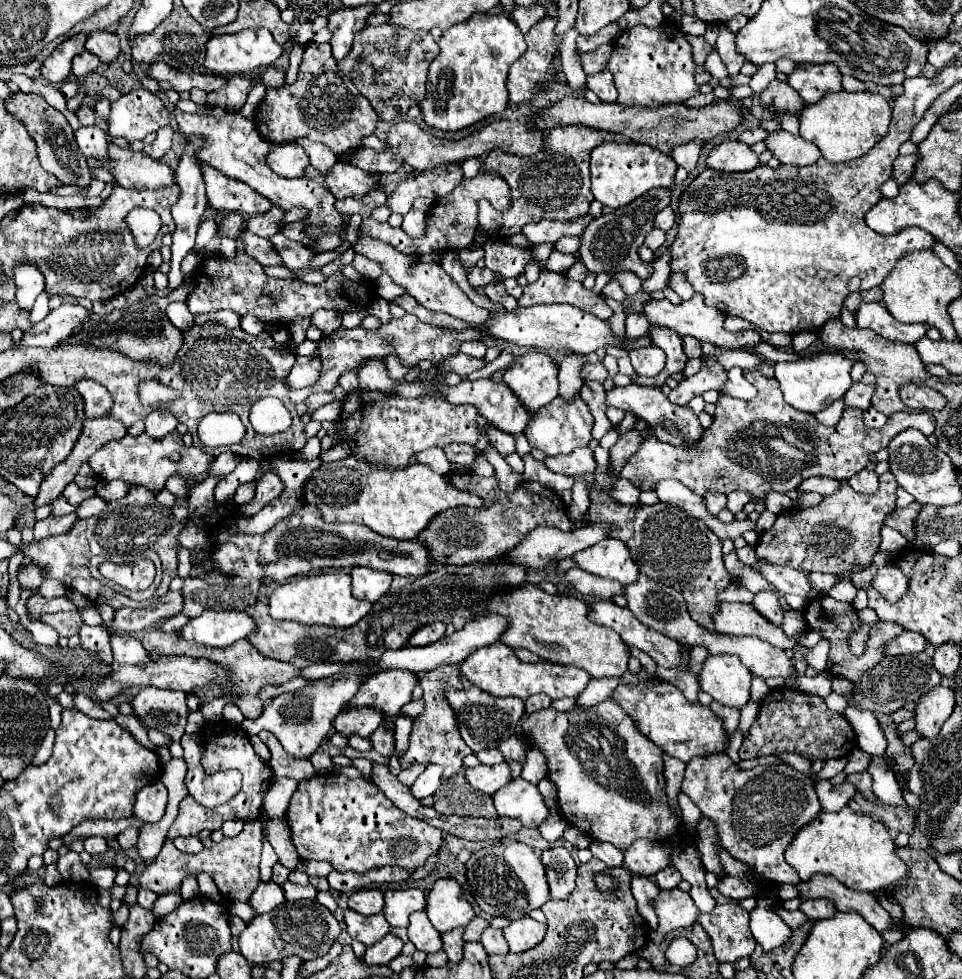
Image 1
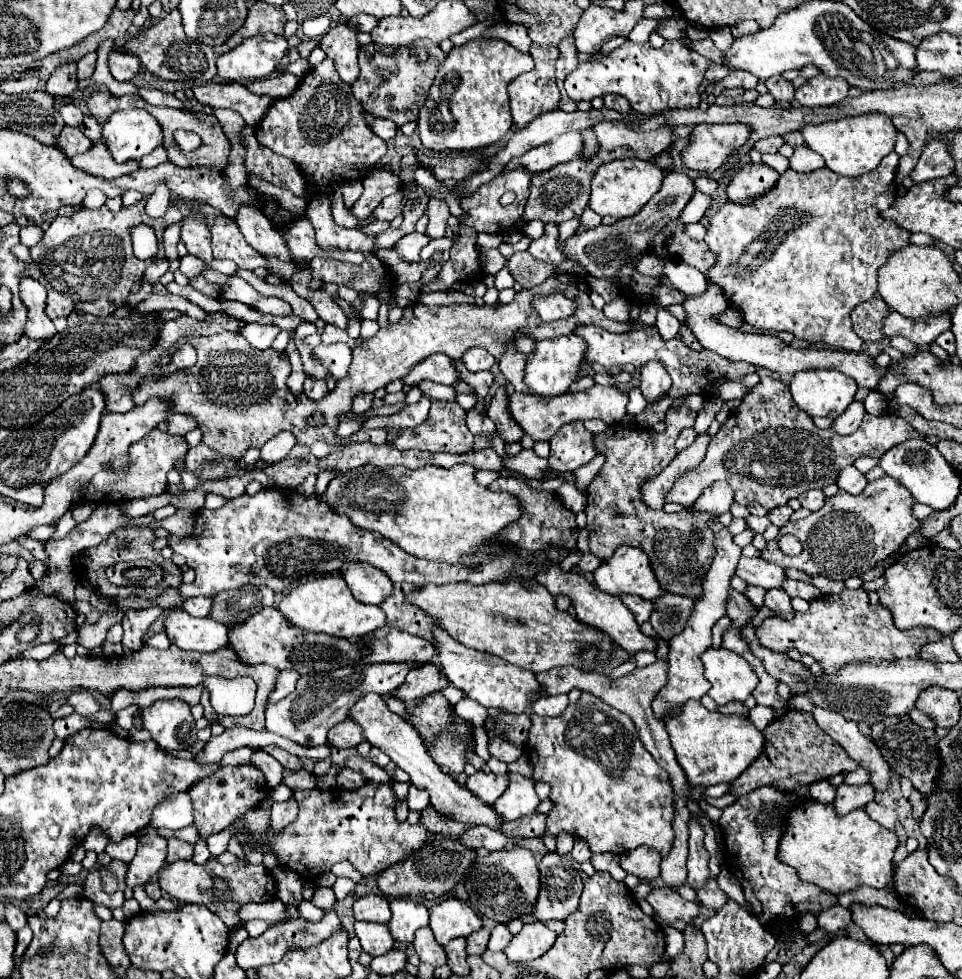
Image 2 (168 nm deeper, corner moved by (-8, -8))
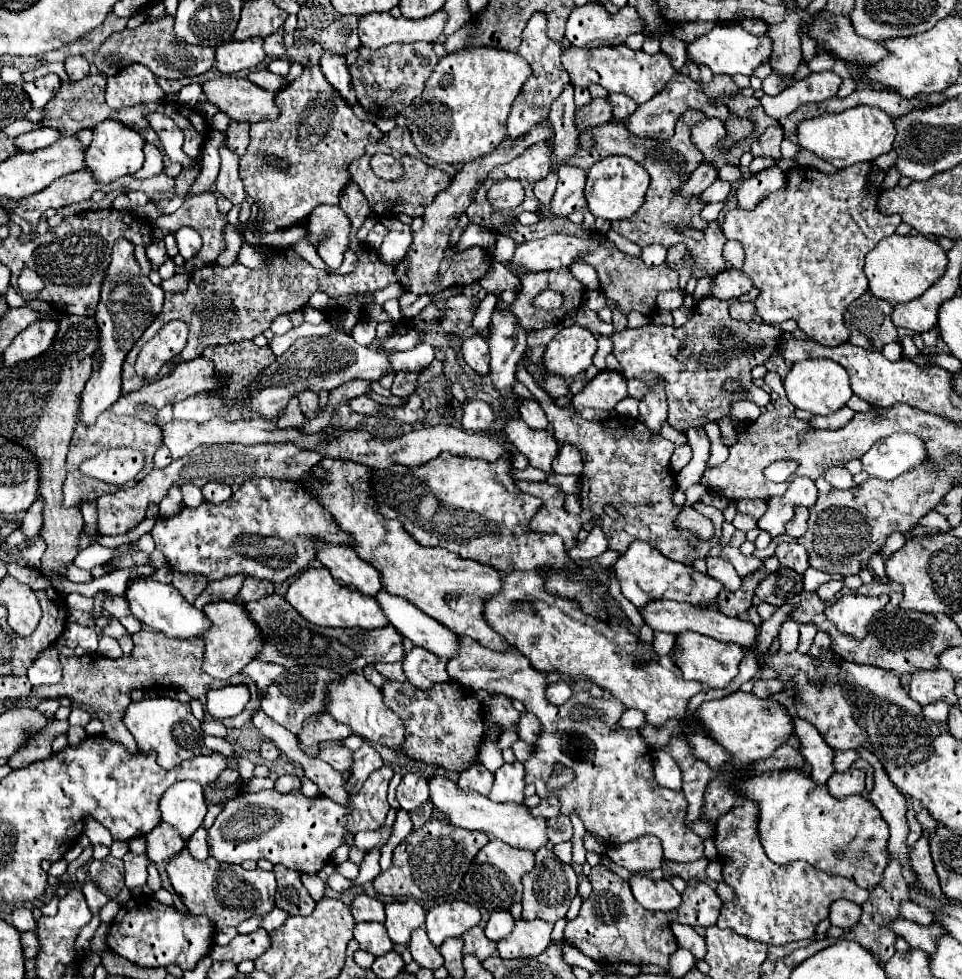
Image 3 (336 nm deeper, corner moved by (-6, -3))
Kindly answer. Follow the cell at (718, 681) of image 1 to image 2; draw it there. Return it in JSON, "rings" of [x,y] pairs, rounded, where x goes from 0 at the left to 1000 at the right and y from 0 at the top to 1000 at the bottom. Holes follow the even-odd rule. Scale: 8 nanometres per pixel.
{"rings":[[[736,662],[728,672],[732,676],[732,693],[740,699],[736,711],[746,721],[759,715],[773,717],[782,709],[788,693],[771,670],[755,662]]]}

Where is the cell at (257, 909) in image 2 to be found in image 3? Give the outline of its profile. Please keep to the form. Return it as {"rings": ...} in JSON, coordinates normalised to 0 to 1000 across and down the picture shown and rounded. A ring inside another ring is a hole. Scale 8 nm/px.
{"rings":[[[285,926],[285,931],[281,931],[277,937],[274,937],[274,943],[272,943],[272,947],[277,949],[277,951],[285,951],[287,947],[291,947],[293,943],[295,943],[295,939],[297,939],[299,935],[291,928],[291,926]]]}

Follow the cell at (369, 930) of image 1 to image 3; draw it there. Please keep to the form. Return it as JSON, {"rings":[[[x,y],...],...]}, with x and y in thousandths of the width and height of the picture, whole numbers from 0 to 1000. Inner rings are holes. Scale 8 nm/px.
{"rings":[[[370,943],[368,959],[374,963],[374,969],[387,975],[399,975],[407,969],[407,961],[401,955],[399,943]]]}

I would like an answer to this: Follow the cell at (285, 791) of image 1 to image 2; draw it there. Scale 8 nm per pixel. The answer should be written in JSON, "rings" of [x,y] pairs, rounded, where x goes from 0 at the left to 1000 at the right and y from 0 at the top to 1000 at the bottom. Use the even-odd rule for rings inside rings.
{"rings":[[[289,801],[289,803],[287,803],[287,805],[283,805],[281,809],[281,815],[284,820],[299,817],[304,813],[305,807],[299,805],[299,803],[295,803],[295,801]]]}

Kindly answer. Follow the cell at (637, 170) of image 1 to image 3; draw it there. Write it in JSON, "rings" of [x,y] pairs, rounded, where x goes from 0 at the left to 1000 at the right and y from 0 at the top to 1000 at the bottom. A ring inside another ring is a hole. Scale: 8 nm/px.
{"rings":[[[649,158],[630,160],[617,166],[611,175],[611,183],[607,191],[611,213],[615,216],[617,222],[628,222],[632,226],[653,224],[667,211],[674,189],[676,189],[676,179],[669,175],[667,169],[659,166],[659,162],[649,160]]]}

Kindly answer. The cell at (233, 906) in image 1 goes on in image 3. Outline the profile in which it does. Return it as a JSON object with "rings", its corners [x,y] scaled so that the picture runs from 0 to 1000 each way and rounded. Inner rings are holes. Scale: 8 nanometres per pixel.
{"rings":[[[262,935],[260,939],[252,941],[245,949],[247,949],[247,953],[262,953],[262,951],[266,951],[268,947],[272,947],[272,937],[270,937],[270,935]]]}

